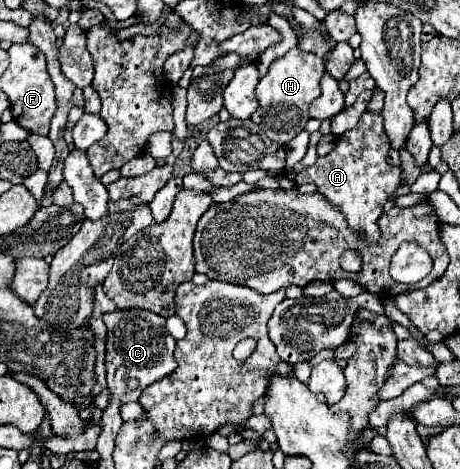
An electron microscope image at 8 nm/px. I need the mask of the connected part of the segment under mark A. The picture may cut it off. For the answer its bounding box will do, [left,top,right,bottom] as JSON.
[295,111,401,243]

